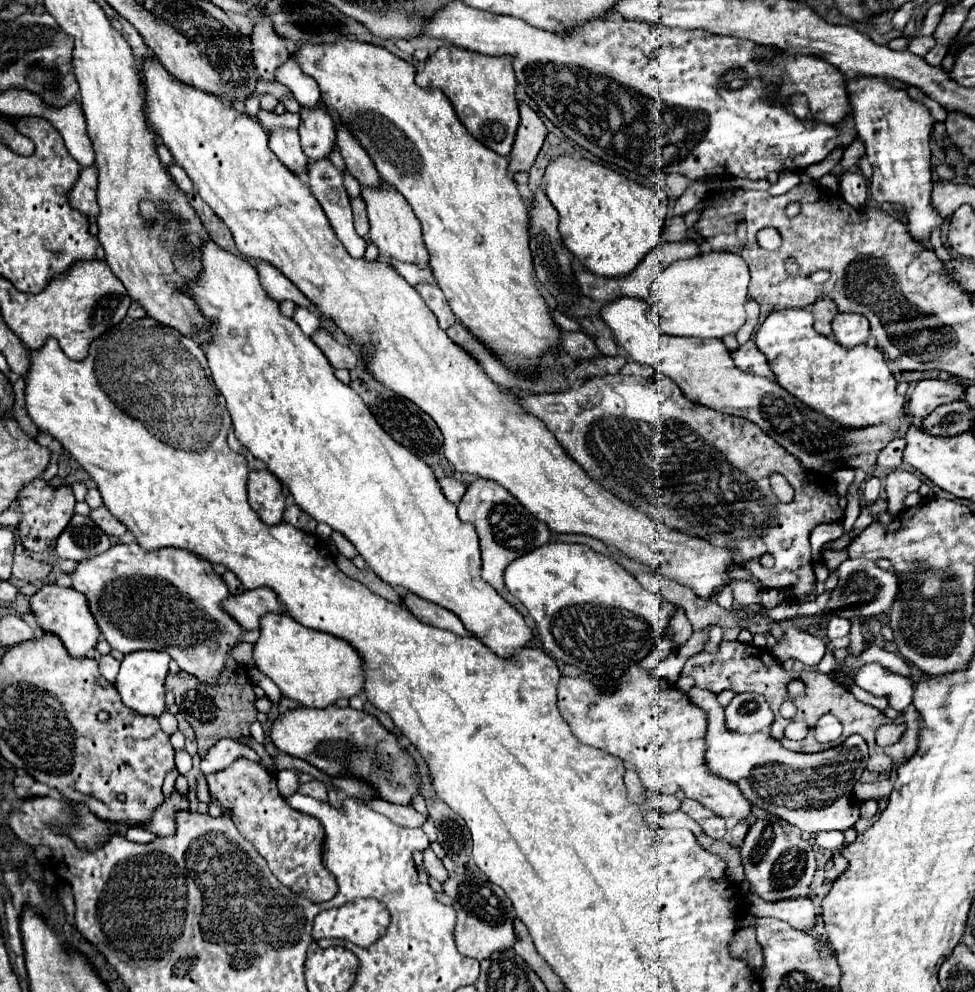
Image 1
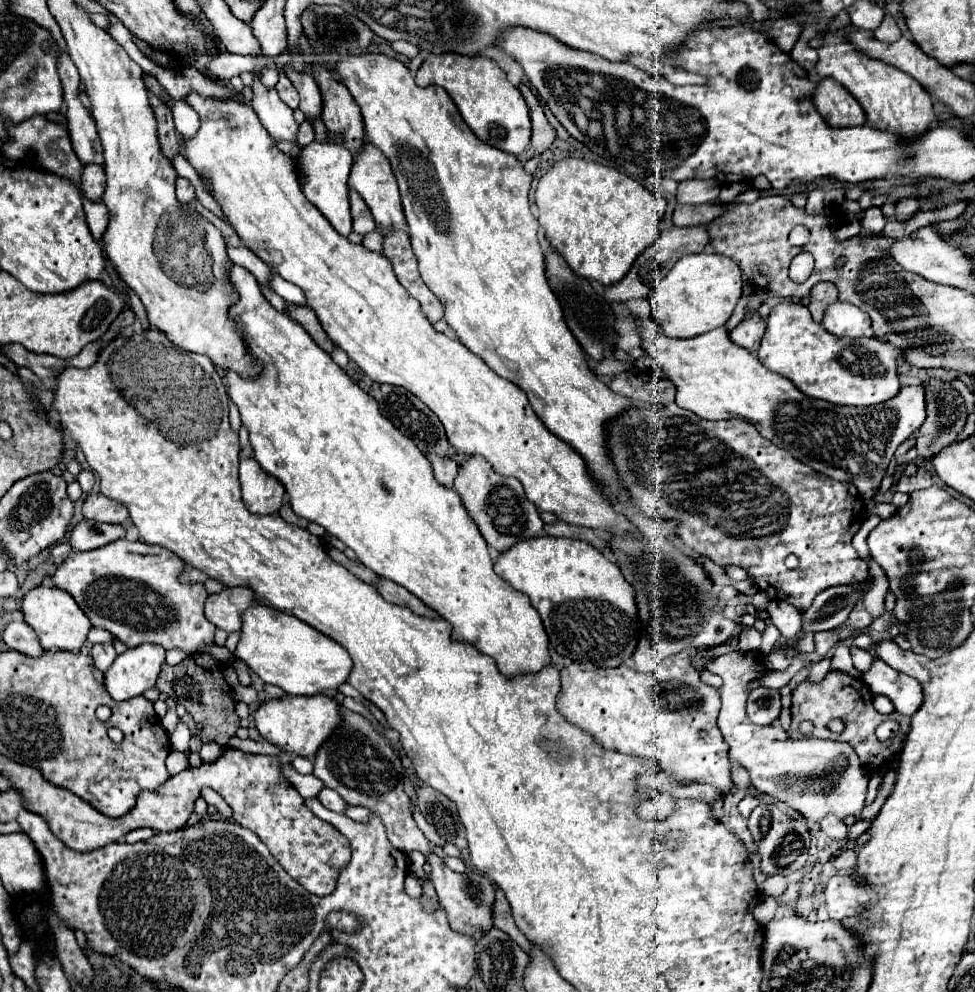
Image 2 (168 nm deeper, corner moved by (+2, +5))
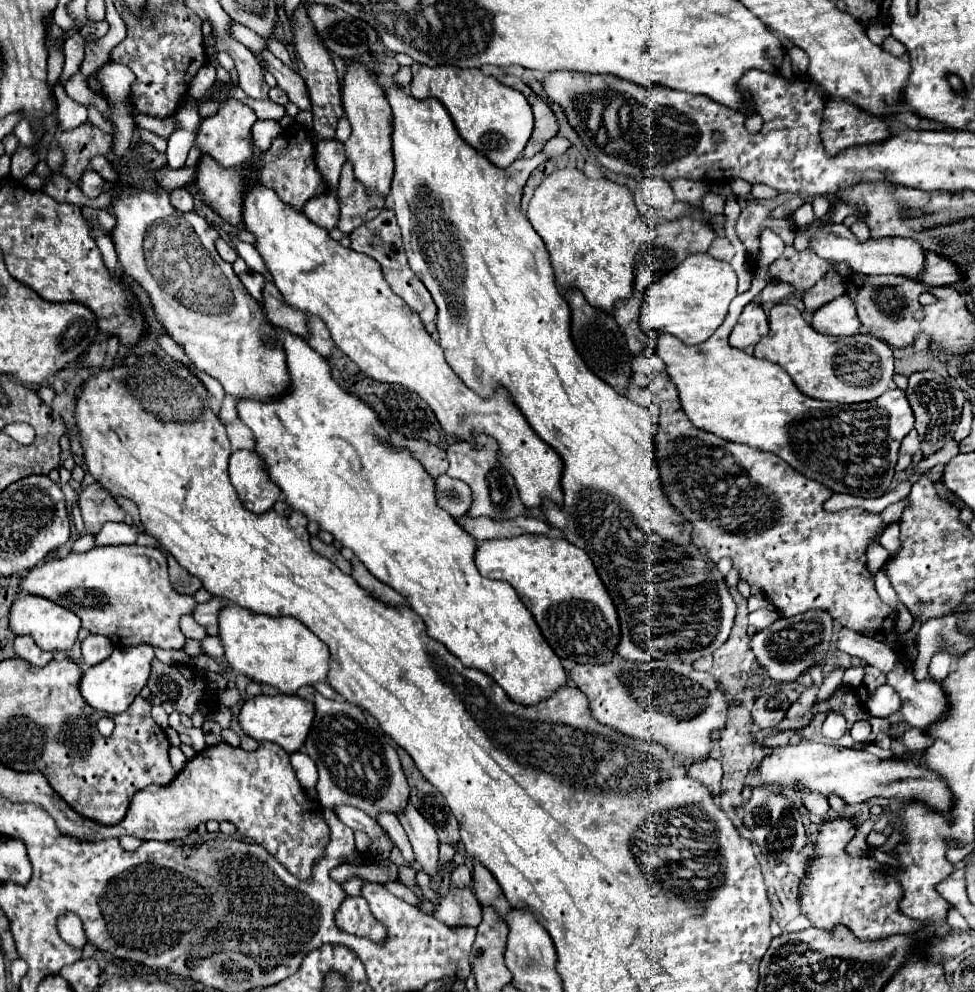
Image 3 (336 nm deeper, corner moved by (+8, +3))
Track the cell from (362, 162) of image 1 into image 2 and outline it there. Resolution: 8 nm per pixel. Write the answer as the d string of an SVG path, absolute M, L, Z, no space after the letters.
M319 67L315 71L319 81L319 89L323 95L323 123L329 133L335 135L335 143L347 147L353 155L357 155L365 147L365 127L359 105L351 99L347 87L343 87L331 71Z

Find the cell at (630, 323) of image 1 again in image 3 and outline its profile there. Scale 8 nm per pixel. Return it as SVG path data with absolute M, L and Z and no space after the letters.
M763 229L761 257L751 287L731 301L723 325L707 341L691 347L673 335L659 333L655 354L665 361L667 373L679 389L683 411L695 427L725 441L775 453L801 475L823 483L833 493L875 499L877 493L889 491L901 441L913 429L913 411L905 393L893 389L879 399L853 405L817 401L803 395L777 363L757 359L727 343L741 309L771 281L769 267L783 249L783 241L771 229Z

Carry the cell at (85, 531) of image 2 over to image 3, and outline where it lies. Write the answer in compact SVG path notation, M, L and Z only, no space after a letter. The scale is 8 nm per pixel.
M109 523L103 525L101 533L95 535L95 541L97 545L117 545L117 543L133 545L137 541L137 535L139 531L129 523Z

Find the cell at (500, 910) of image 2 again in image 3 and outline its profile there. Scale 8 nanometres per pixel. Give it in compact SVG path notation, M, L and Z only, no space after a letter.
M473 861L473 891L477 895L477 901L481 905L491 905L499 913L499 917L505 917L505 913L511 909L509 901L503 895L501 885L493 877L489 869L485 869L479 861Z

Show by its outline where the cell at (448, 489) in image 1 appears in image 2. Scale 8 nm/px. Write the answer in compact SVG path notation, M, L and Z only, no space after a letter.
M429 457L433 471L435 471L435 479L445 485L445 487L453 487L453 481L457 477L457 463L453 459L443 459L443 457Z

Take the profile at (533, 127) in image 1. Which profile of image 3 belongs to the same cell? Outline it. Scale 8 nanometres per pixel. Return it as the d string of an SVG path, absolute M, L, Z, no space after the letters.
M501 75L499 81L501 81L503 85L509 85L509 87L519 89L519 91L527 97L527 101L531 103L531 109L533 109L533 115L535 115L535 127L533 127L533 135L531 135L531 139L529 139L529 143L527 143L527 147L525 147L525 157L531 157L531 155L543 151L545 143L547 143L551 137L555 137L557 131L559 131L559 125L557 125L557 119L555 119L551 107L549 107L539 95L535 95L535 93L531 91L531 87L525 85L519 77Z

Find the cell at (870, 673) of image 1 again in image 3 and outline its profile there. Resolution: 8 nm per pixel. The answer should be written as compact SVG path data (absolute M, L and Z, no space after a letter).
M899 661L895 665L895 669L887 675L887 685L895 687L901 695L901 713L913 727L927 729L941 721L941 717L949 711L947 691L933 681L917 683L909 661Z

